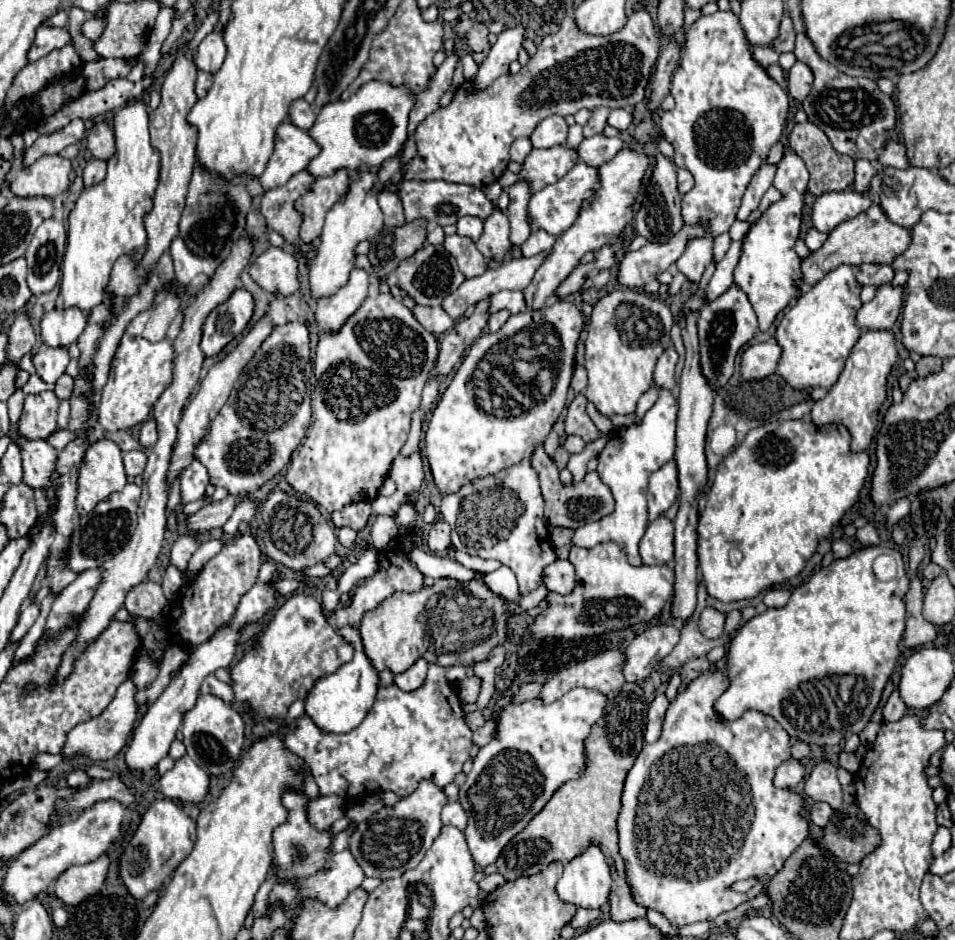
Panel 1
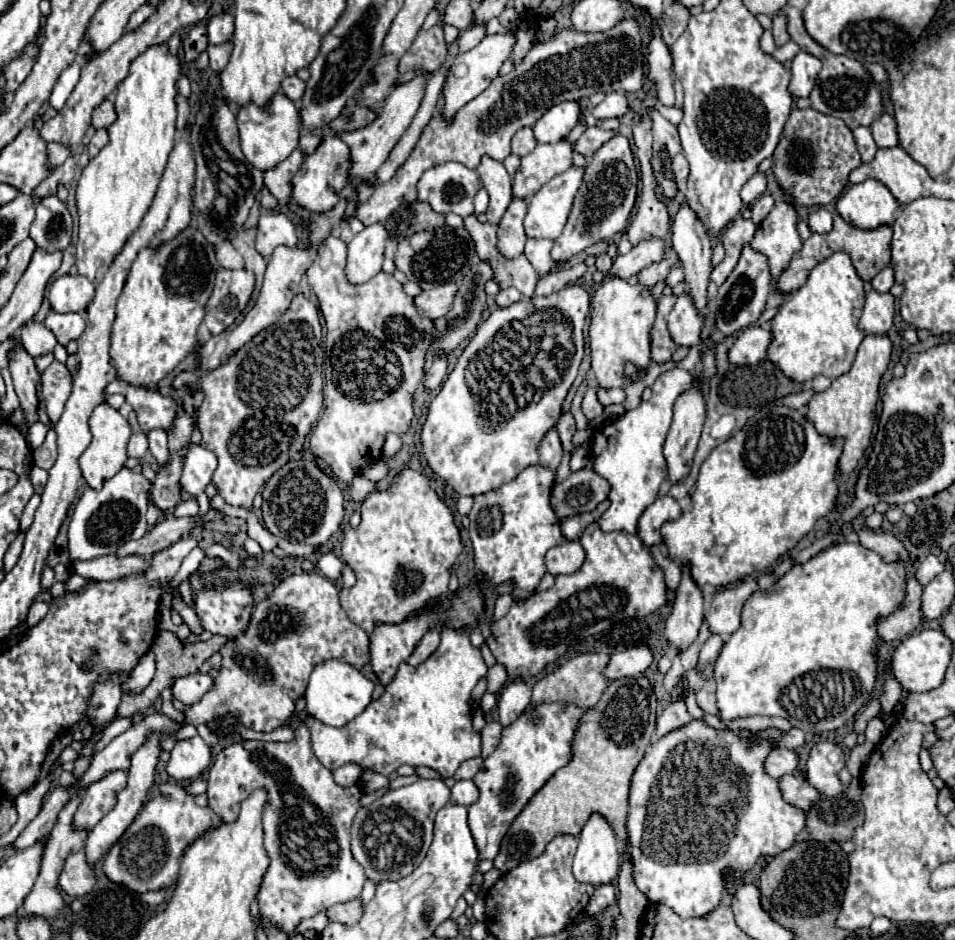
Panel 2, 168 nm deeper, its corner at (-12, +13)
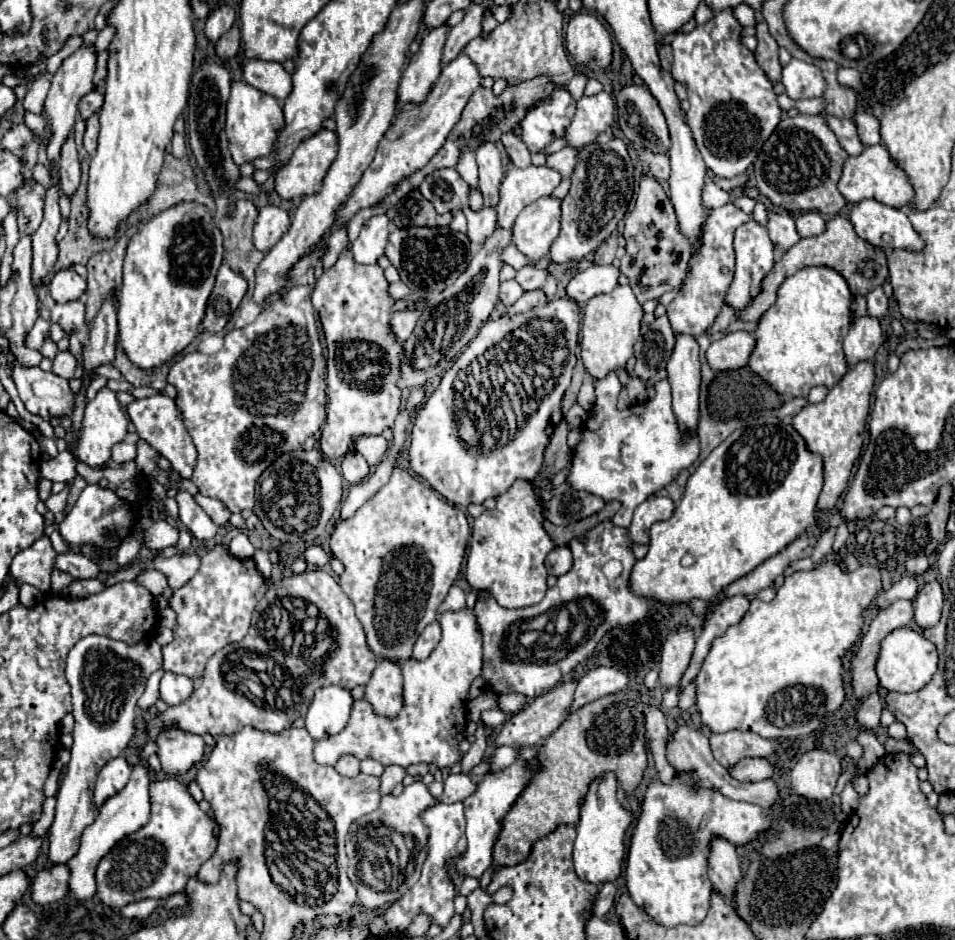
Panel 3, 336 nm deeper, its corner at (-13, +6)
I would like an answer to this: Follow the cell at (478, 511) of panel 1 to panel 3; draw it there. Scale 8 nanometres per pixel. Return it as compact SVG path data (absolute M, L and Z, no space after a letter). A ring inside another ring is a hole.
M518 480L498 498L494 510L486 510L476 518L470 538L470 556L466 564L466 580L472 588L488 588L504 608L524 608L538 604L546 594L544 558L554 548L544 530L544 512L532 492L530 482Z

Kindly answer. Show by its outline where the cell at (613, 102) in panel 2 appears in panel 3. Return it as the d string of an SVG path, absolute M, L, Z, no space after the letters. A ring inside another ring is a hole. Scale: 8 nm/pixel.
M600 92L596 96L582 96L576 102L576 114L568 124L564 138L566 146L582 148L596 140L614 122L614 102L610 94Z

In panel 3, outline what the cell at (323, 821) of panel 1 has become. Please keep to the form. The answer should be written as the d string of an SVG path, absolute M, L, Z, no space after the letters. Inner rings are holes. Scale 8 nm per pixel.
M342 756L334 768L336 768L342 776L354 778L354 776L360 774L360 760L358 760L356 756Z

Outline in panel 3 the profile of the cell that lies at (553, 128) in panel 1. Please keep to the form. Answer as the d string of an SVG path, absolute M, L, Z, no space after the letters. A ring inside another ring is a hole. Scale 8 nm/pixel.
M556 88L550 94L550 100L542 100L526 112L522 120L522 140L528 150L534 154L542 150L552 140L564 134L564 128L570 124L576 112L576 100L566 88Z

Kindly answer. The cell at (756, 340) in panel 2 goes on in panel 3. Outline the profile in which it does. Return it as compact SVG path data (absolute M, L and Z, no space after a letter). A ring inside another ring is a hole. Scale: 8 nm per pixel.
M732 332L712 342L706 350L706 360L712 370L744 368L754 350L754 336L750 332Z

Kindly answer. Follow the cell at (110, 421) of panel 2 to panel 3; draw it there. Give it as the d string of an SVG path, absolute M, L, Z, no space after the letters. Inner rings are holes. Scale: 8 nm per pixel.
M102 388L94 400L90 400L84 408L84 418L82 418L82 428L76 440L76 456L86 462L92 468L102 466L104 462L110 460L110 450L114 444L122 442L126 436L128 420L122 410L122 404L116 398L116 392L110 388Z

